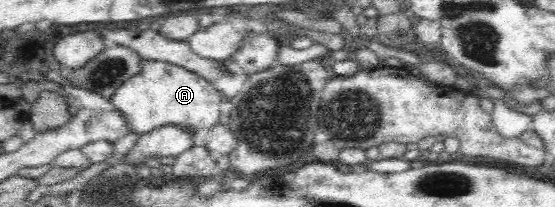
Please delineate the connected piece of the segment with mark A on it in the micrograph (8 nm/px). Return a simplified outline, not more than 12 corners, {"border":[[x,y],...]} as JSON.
{"border":[[142,59],[110,98],[132,132],[207,131],[222,95],[200,75]]}

